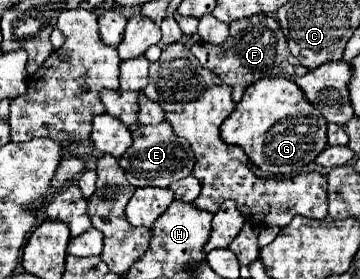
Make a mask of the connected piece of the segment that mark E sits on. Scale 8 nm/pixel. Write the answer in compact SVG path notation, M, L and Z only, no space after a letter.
M167 121L153 127L137 127L131 135L133 145L119 159L119 165L133 187L169 187L173 181L189 177L193 173L193 149L185 139L173 133Z

